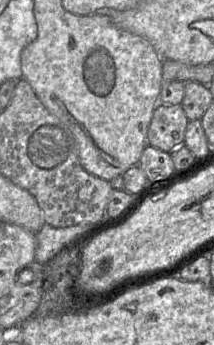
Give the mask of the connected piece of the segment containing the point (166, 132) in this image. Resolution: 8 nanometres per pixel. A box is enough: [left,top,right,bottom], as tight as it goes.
[147,103,188,153]

